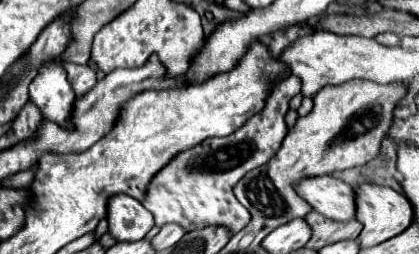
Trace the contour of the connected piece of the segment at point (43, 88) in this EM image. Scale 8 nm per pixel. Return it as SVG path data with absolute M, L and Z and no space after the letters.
M46 61L40 67L40 75L30 83L30 101L40 107L46 119L68 127L68 117L74 103L74 91L66 79L66 71L60 63Z

